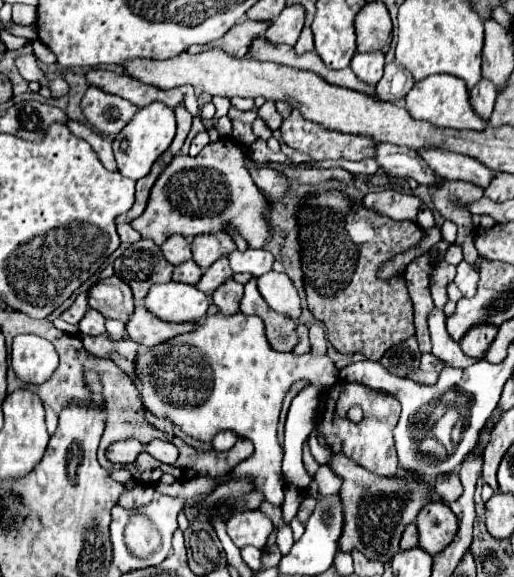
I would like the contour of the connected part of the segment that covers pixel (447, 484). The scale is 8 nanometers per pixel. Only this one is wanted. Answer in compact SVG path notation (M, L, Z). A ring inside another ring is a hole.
M449 474L447 480L439 480L435 484L435 490L437 490L437 494L445 496L447 500L457 500L461 496L461 492L463 492L461 482L459 482L459 478L455 474Z

